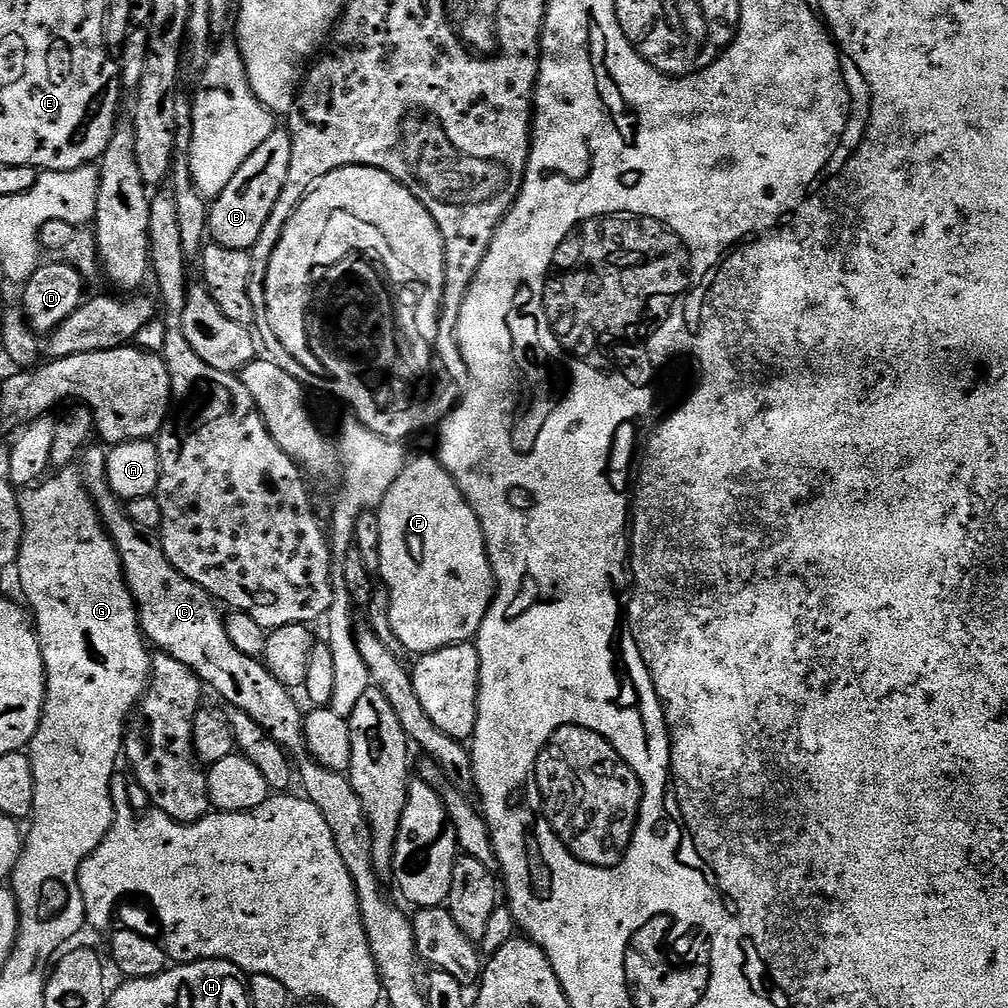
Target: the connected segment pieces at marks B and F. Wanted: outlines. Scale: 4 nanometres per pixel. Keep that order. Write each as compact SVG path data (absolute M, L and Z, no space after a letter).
M277 130L238 166L234 178L220 191L219 196L211 201L210 211L208 214L208 232L215 243L220 244L223 248L233 248L234 250L251 250L258 242L270 214L274 210L274 202L278 202L278 194L288 181L288 171L290 170L290 154L292 153L292 139L287 130Z
M420 456L417 460L409 459L398 474L398 478L394 478L388 493L382 498L375 516L376 536L380 539L376 544L376 552L380 555L380 576L384 579L383 587L389 592L389 633L391 638L396 639L406 651L416 652L415 654L436 652L439 648L445 648L451 644L469 643L480 629L480 622L488 613L488 607L492 605L492 597L496 595L496 580L492 577L488 552L484 549L484 535L480 530L480 523L472 507L460 493L460 488L452 481L452 476L444 471L444 466L439 459L432 457L431 460L428 456Z

